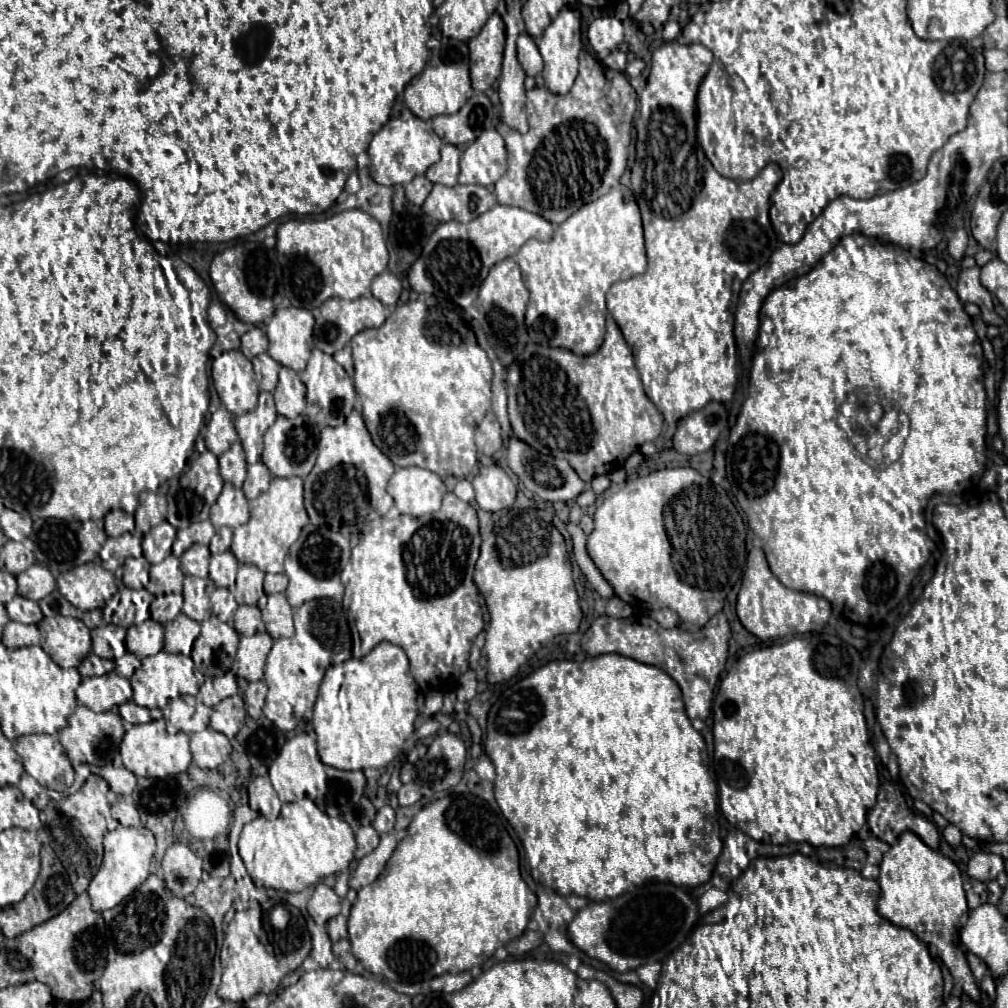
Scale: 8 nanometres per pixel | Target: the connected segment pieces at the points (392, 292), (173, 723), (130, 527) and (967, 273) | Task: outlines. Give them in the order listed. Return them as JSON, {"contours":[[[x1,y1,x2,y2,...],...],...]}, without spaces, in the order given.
{"contours":[[[382,271,374,281,372,281,372,295,384,303,384,305,396,305,398,297,402,291,402,283,396,275,392,275,390,271]],[[180,695,168,707,164,707,162,713,164,713,164,721,170,733,184,731,190,735,208,727,212,707,204,705,192,695]],[[114,511,108,513,104,517,104,529,108,537,118,537,122,533,132,533,134,531,134,515,128,513,128,521,126,523,114,523]],[[978,266,962,270,956,287,958,297,966,303,976,303,982,309,982,317,988,325,1002,326,1004,320,994,313,992,295,980,283,980,268]]]}

